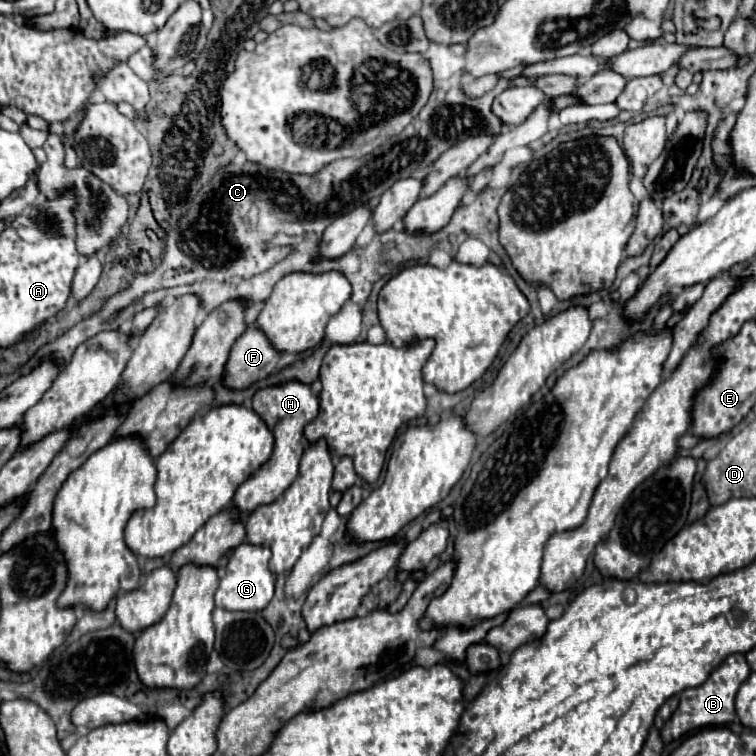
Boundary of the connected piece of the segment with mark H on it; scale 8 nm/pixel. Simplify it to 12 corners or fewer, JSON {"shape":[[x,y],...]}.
{"shape":[[302,381],[258,389],[254,411],[274,433],[270,459],[238,487],[244,515],[296,479],[304,425],[320,399]]}

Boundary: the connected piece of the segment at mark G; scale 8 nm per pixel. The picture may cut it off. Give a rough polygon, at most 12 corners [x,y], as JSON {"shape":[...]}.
{"shape":[[238,545],[216,607],[262,611],[274,597],[268,547]]}

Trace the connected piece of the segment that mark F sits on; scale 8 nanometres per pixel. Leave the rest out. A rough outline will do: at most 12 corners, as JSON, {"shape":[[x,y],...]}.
{"shape":[[258,325],[230,351],[224,383],[246,389],[282,353]]}

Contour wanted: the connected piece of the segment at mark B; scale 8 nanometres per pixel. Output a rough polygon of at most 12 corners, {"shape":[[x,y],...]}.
{"shape":[[742,653],[728,655],[706,683],[680,693],[666,721],[670,743],[692,729],[728,725],[750,675]]}

